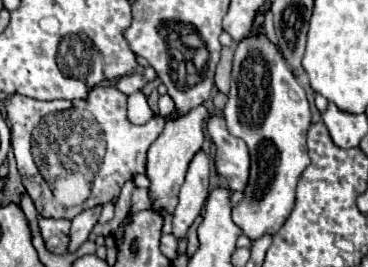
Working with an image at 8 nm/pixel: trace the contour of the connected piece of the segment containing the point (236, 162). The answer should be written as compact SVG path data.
M222 115L210 117L206 121L206 131L216 145L216 159L214 159L216 173L226 179L230 191L244 191L250 169L246 143L228 133L226 119Z

